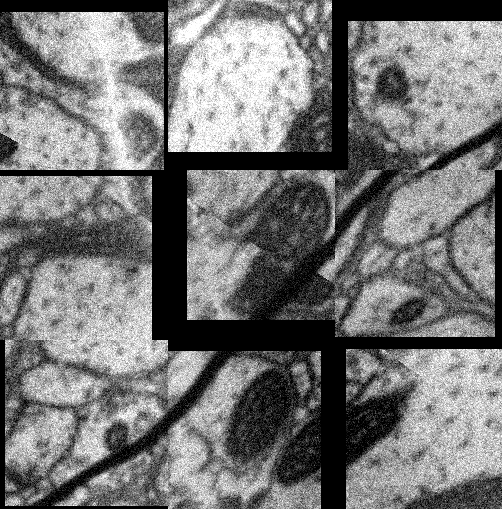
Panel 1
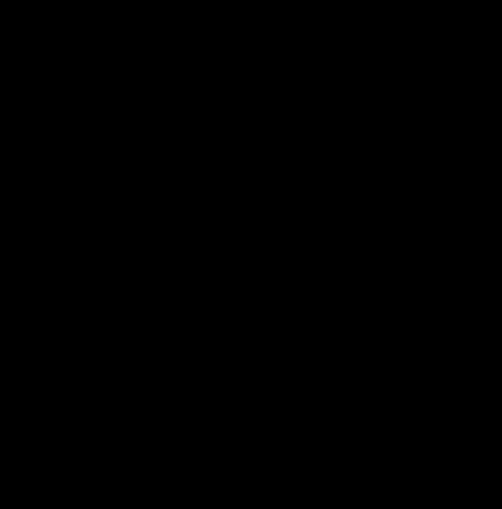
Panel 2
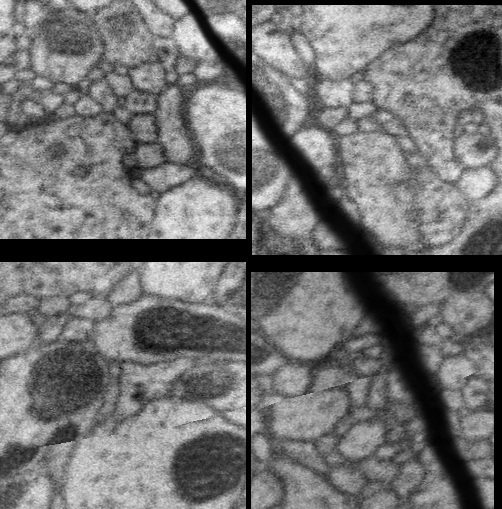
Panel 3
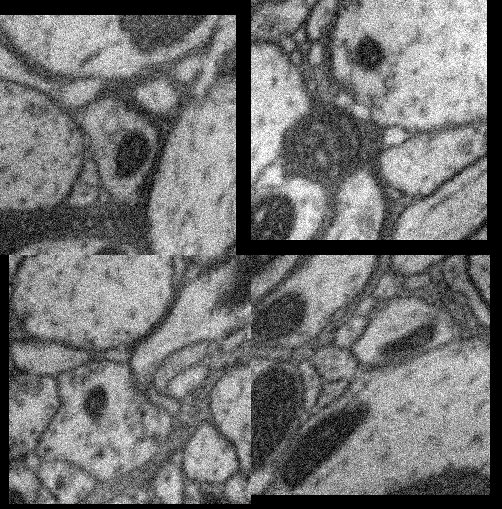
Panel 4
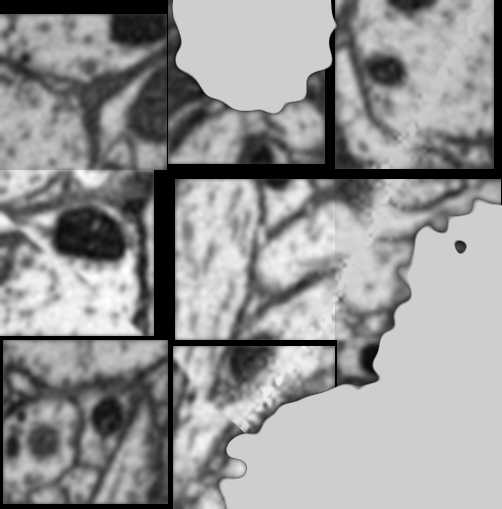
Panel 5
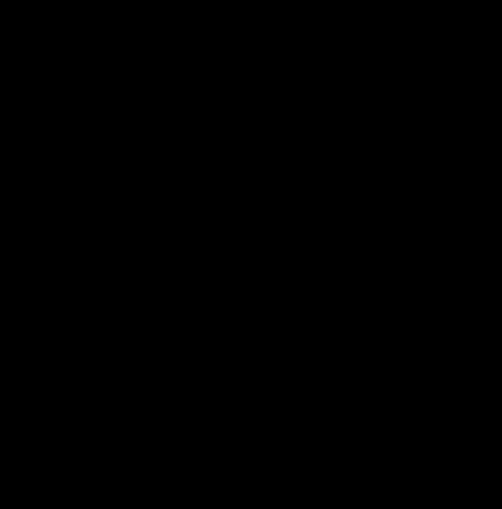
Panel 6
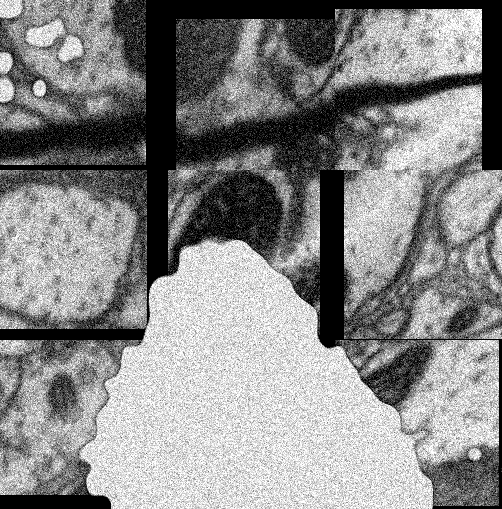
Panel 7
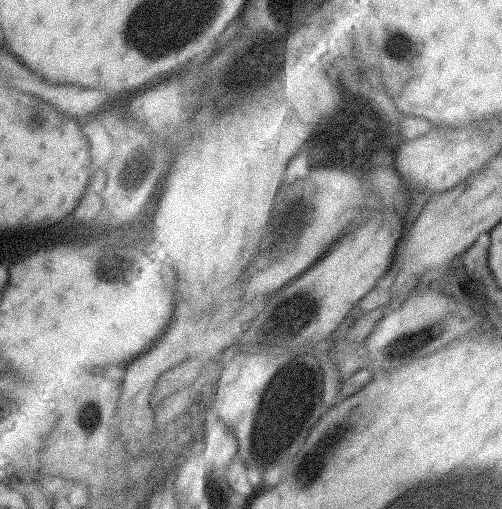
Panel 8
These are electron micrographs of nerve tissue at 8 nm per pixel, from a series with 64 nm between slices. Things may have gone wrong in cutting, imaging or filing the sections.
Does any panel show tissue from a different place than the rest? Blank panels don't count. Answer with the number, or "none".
3

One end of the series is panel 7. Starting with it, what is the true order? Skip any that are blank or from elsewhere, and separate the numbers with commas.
7, 1, 4, 8, 5

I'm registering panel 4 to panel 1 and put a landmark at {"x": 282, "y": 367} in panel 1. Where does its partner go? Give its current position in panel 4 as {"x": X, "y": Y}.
{"x": 291, "y": 362}

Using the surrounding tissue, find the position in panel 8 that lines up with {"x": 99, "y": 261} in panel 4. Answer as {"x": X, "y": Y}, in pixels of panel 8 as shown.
{"x": 84, "y": 292}

